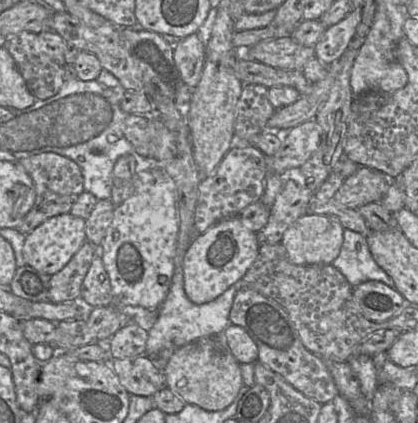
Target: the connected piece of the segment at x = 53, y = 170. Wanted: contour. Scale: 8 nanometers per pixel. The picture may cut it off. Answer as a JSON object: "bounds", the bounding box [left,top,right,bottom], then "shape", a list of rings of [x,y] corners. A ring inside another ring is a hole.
{"bounds":[16,152,84,234],"shape":[[[43,152],[18,161],[32,178],[35,185],[36,199],[31,210],[26,214],[16,229],[28,234],[45,220],[64,213],[69,213],[72,206],[84,192],[84,178],[79,165],[68,157],[54,152]]]}

